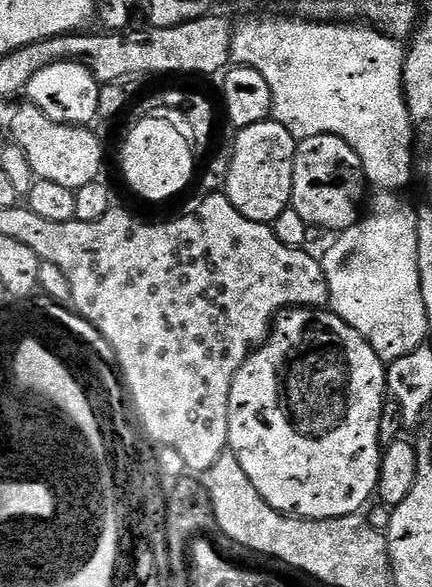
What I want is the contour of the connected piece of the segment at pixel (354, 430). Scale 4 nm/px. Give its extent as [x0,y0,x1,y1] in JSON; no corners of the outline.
[228,307,387,519]

